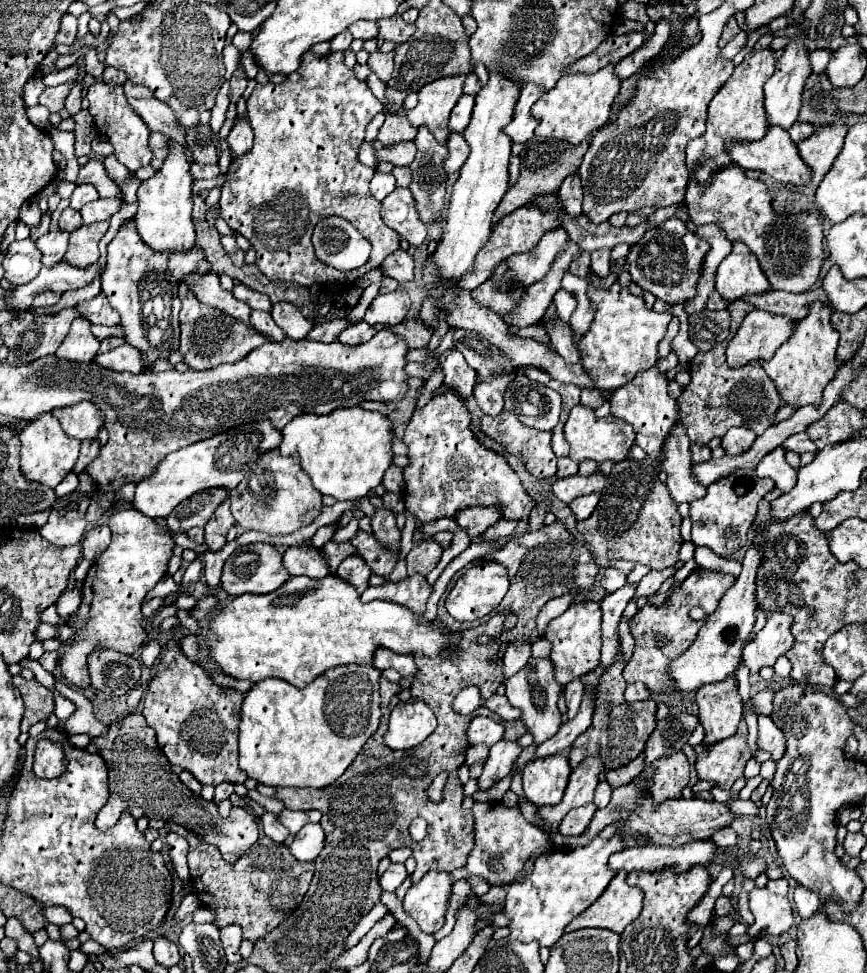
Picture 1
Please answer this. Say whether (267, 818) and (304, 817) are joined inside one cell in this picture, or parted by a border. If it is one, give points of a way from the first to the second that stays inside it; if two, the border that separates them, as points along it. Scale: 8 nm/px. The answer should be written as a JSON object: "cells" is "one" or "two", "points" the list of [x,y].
{"cells":"two","points":[[278,815],[280,823],[284,824],[285,828],[289,829],[290,834]]}

